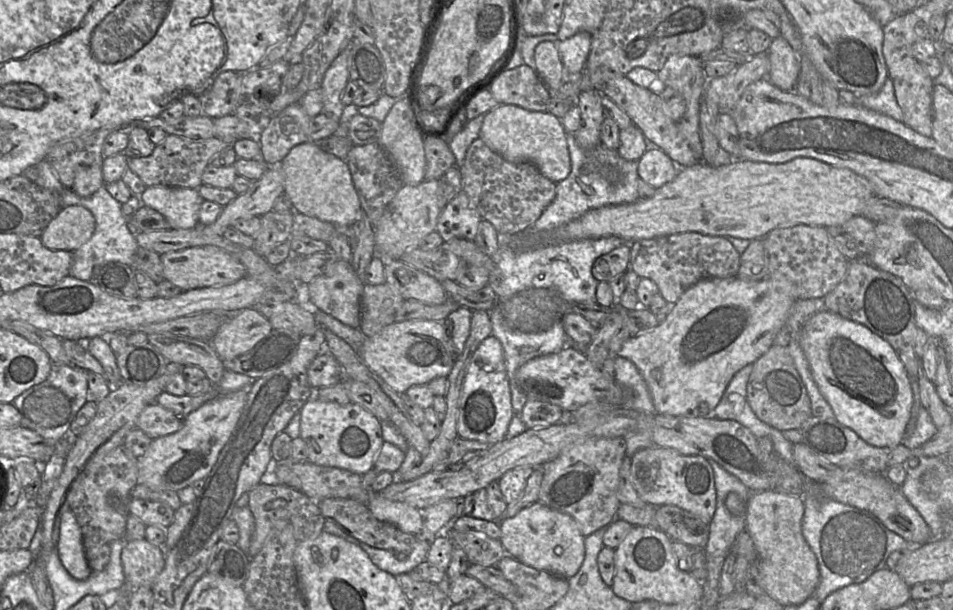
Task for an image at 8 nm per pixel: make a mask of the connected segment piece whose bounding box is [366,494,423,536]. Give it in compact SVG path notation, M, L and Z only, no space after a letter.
M373 495L367 508L380 521L390 523L405 533L419 535L423 527L422 512L403 502Z

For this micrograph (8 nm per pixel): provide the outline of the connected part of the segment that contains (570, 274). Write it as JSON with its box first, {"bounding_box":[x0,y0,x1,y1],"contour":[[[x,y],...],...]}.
{"bounding_box":[488,233,625,415],"contour":[[[499,233],[500,246],[491,257],[494,269],[488,284],[498,296],[496,305],[488,315],[491,333],[503,347],[515,415],[522,412],[528,400],[516,381],[518,369],[533,358],[559,351],[571,344],[563,326],[564,314],[581,305],[596,303],[599,281],[592,274],[593,264],[600,256],[625,243],[619,237],[609,236],[517,249],[513,244],[519,236],[522,235],[503,236]]]}

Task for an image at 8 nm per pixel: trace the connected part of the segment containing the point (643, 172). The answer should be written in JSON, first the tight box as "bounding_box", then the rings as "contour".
{"bounding_box":[637,148,680,189],"contour":[[[649,148],[638,160],[637,173],[655,189],[672,181],[680,168],[660,149]]]}

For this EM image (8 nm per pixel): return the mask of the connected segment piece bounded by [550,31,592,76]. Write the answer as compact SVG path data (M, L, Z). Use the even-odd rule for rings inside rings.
M578 32L565 40L551 40L556 46L563 66L569 76L576 76L584 70L590 52L592 34Z

